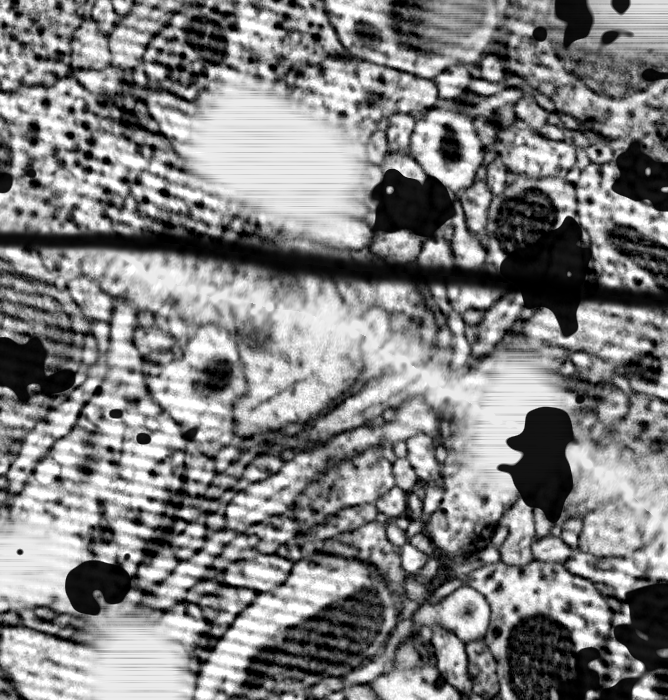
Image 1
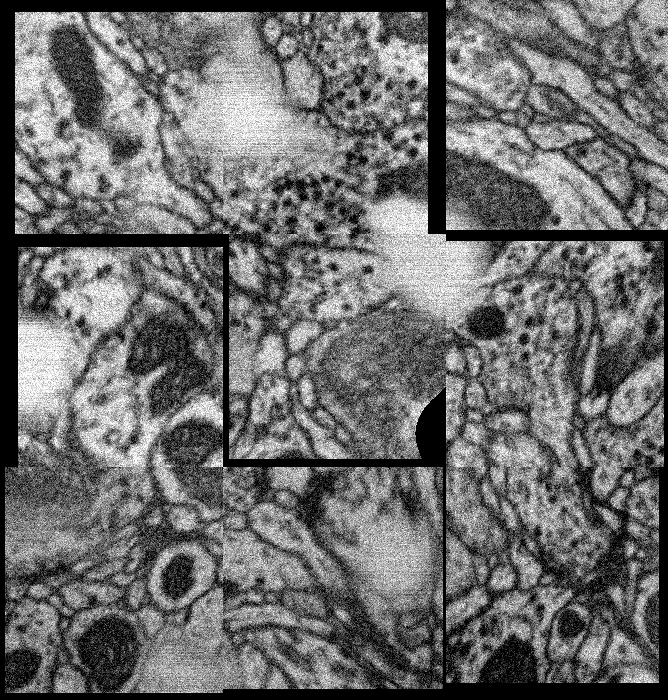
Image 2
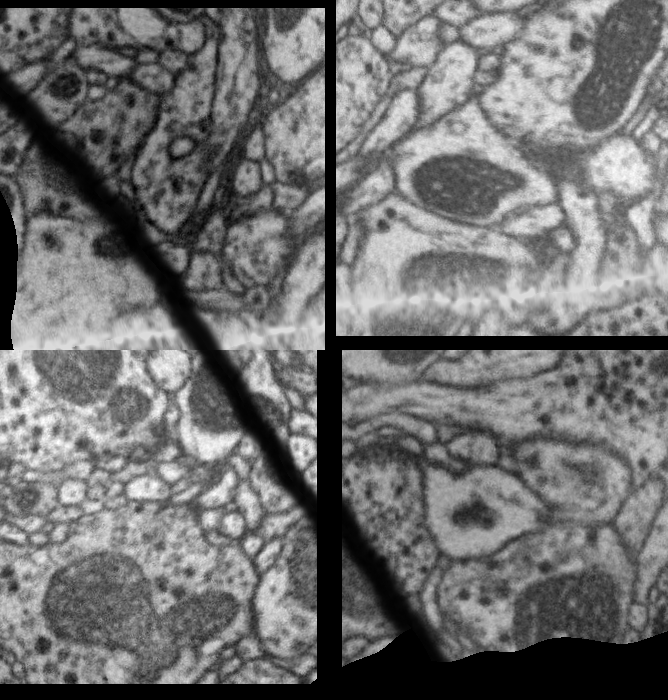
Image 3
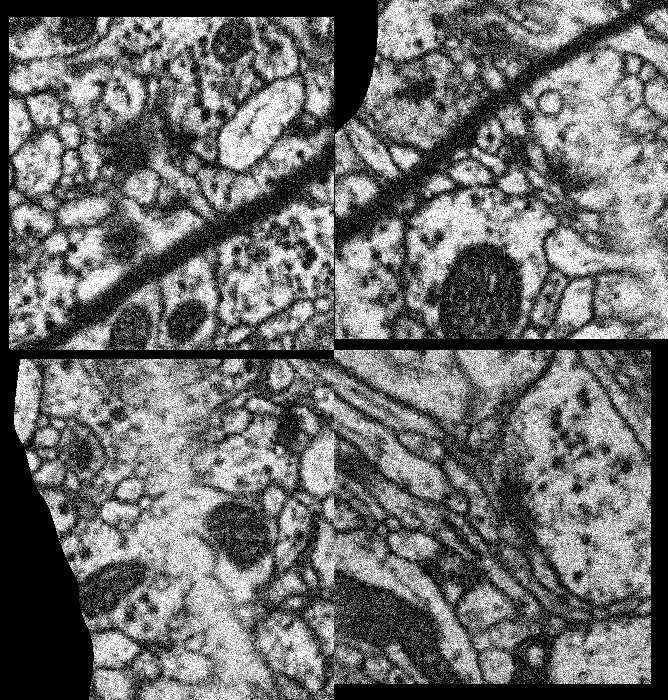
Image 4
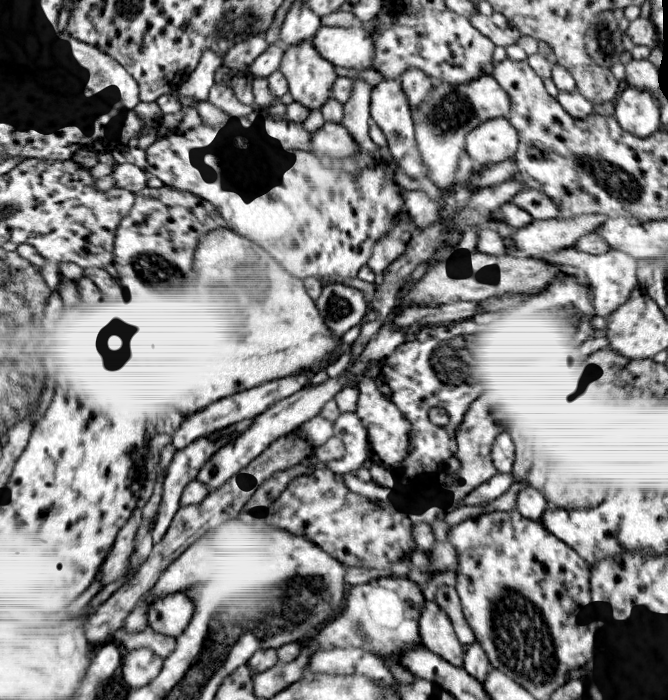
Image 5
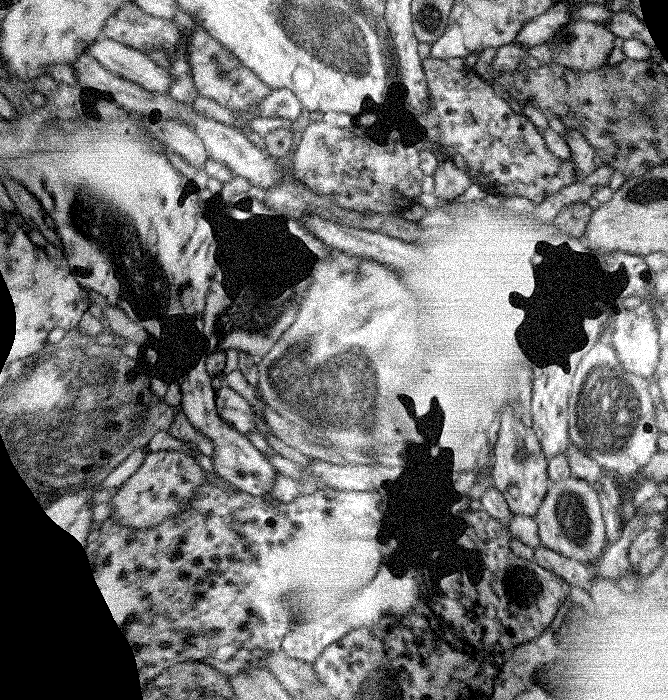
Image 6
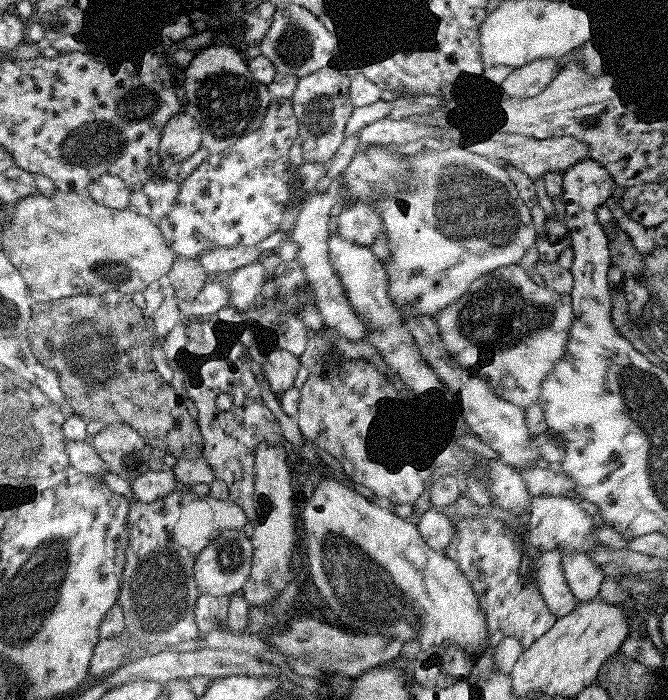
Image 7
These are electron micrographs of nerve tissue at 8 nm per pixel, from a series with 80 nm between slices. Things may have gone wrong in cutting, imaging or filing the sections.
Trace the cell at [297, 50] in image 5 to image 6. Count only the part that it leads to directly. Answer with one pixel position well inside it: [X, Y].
[519, 455]

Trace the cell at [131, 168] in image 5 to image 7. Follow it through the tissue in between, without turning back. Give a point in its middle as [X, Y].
[639, 443]

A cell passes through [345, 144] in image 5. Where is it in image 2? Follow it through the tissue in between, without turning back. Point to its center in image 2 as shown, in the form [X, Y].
[460, 459]

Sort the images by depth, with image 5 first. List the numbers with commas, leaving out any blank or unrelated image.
5, 4, 1, 2, 6, 7, 3

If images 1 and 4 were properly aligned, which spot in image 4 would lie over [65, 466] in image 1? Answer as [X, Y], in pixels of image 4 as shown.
[619, 453]

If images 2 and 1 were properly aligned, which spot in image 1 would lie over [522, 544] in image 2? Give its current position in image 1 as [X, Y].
[516, 521]

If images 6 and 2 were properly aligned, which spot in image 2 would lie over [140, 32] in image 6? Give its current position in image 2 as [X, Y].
[667, 220]

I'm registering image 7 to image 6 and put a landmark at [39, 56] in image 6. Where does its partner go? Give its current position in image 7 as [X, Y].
[610, 605]

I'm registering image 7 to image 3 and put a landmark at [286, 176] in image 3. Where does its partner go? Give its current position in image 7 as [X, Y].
[323, 364]

